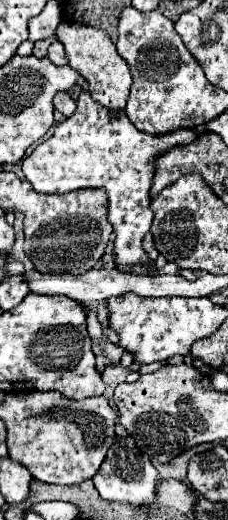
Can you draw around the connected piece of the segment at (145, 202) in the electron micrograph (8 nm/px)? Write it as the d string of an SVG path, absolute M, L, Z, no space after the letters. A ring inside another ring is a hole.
M81 93L77 99L77 111L55 125L55 133L43 141L29 157L23 159L23 173L31 187L41 193L67 193L75 189L105 189L109 201L109 223L115 233L115 265L117 269L131 273L135 265L141 265L149 275L157 273L155 261L143 251L143 235L149 231L153 213L149 209L149 189L153 179L153 157L175 147L187 145L195 139L193 129L179 129L167 135L143 135L119 111L117 119L109 117L109 109L95 103L89 93Z

